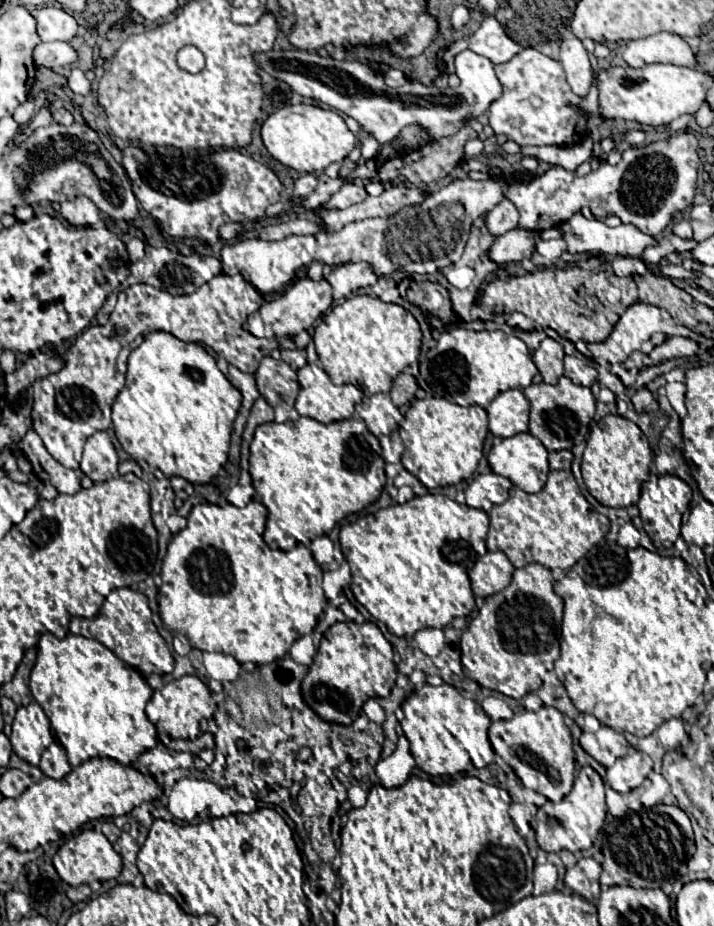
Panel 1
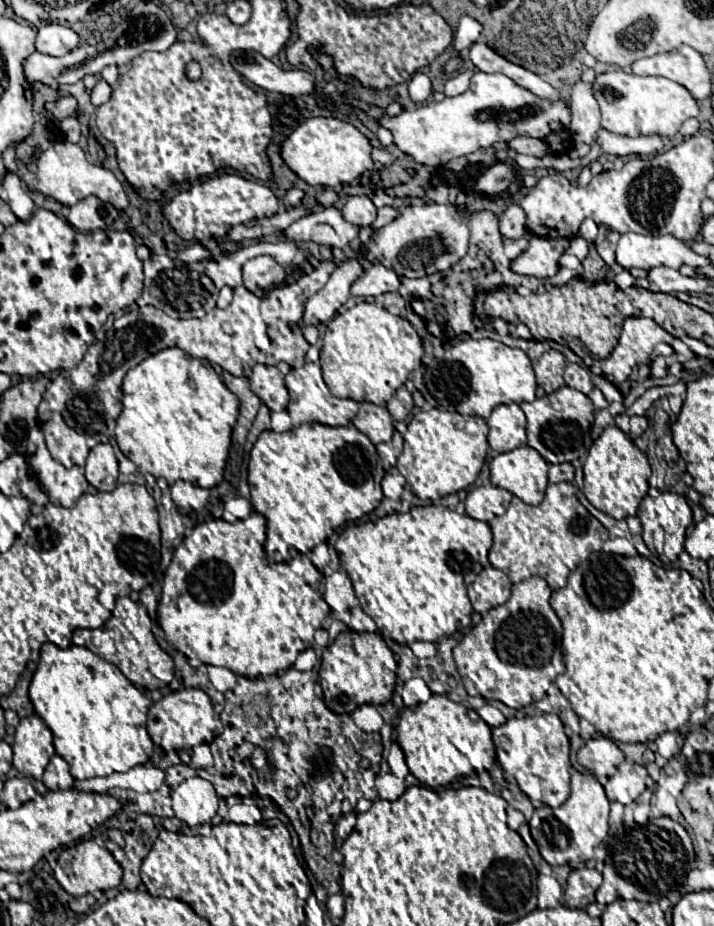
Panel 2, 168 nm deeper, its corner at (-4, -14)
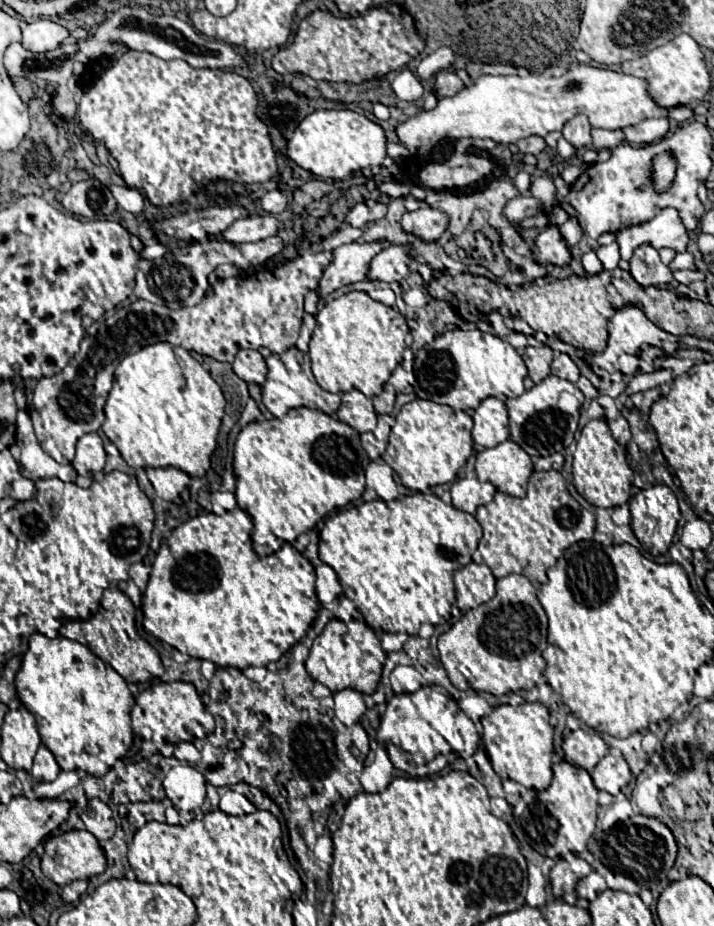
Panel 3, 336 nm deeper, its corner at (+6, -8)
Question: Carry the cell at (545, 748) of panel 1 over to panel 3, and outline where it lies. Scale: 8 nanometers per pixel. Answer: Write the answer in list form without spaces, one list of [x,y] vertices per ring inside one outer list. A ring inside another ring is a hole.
[[[523,702],[519,706],[501,704],[493,708],[483,724],[483,742],[487,756],[495,768],[503,766],[507,776],[525,788],[545,790],[551,784],[551,756],[553,756],[553,728],[549,724],[549,712],[541,702]]]

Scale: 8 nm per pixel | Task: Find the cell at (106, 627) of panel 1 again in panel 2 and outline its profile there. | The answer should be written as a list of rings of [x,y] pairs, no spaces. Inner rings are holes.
[[[118,597],[111,618],[105,626],[97,630],[75,630],[73,644],[85,646],[97,656],[105,658],[107,662],[115,664],[135,686],[145,690],[157,690],[167,686],[173,680],[175,668],[171,656],[159,648],[153,632],[151,632],[151,618],[146,608],[129,597]]]

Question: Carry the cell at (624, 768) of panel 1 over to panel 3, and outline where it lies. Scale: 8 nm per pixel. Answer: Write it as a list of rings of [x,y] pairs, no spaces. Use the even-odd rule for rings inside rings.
[[[609,752],[603,760],[599,760],[591,778],[599,790],[605,790],[615,796],[621,792],[621,788],[625,788],[629,784],[631,770],[623,756]]]

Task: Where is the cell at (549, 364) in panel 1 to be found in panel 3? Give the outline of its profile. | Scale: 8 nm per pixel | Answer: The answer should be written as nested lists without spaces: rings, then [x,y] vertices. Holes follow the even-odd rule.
[[[527,346],[523,352],[523,360],[529,368],[529,378],[539,384],[549,376],[549,364],[553,360],[553,350],[549,346]]]

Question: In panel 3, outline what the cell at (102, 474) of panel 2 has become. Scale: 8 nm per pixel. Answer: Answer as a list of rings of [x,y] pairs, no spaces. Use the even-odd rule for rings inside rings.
[[[91,432],[91,434],[81,436],[81,440],[77,442],[77,454],[73,458],[73,468],[81,476],[91,478],[95,472],[101,472],[103,466],[105,466],[105,450],[103,450],[103,442],[99,434]]]

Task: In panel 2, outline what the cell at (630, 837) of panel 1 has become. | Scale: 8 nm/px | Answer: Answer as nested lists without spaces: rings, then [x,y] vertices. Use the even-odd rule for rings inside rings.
[[[653,818],[647,824],[623,824],[617,836],[609,840],[609,852],[603,868],[603,884],[597,890],[597,904],[603,908],[617,898],[631,898],[641,902],[659,902],[663,896],[679,890],[685,884],[687,874],[695,868],[695,852],[687,830],[671,818]]]

